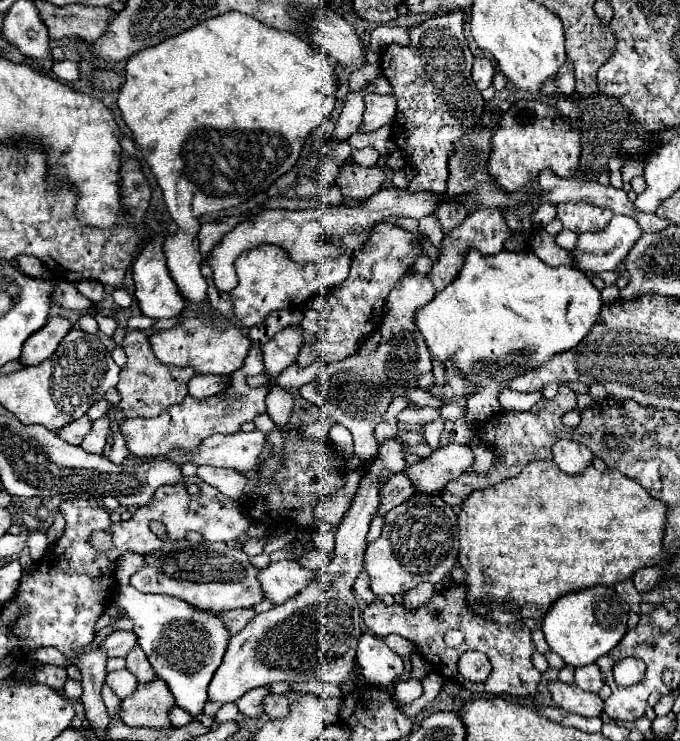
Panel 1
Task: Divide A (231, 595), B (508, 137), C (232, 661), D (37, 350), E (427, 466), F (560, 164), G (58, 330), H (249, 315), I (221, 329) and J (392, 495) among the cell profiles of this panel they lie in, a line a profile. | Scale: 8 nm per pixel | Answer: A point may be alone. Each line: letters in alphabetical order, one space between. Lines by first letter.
A
B F
C
D G
E
H
I
J

